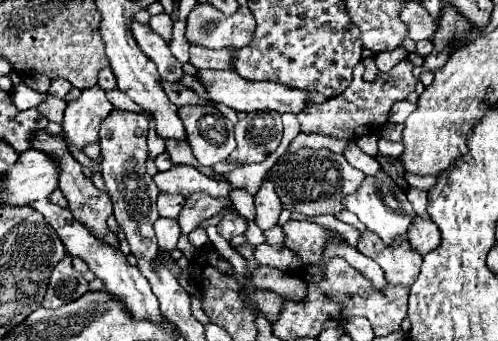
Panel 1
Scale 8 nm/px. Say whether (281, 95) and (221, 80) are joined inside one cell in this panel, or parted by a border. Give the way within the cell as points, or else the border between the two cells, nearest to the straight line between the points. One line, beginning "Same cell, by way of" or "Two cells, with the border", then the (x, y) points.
Same cell, by way of (249, 97)

